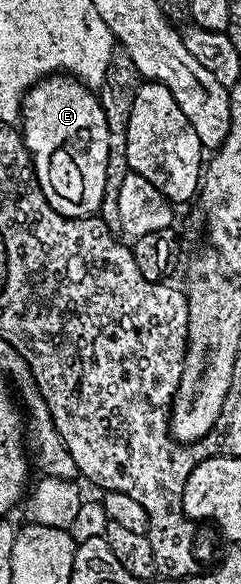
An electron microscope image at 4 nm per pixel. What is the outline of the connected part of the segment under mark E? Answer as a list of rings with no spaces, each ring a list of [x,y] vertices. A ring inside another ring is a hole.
[[[54,75],[38,81],[25,95],[19,118],[19,129],[29,148],[33,160],[33,169],[37,172],[39,187],[64,217],[88,217],[101,208],[105,180],[107,179],[107,119],[96,92],[90,91],[68,75]]]

